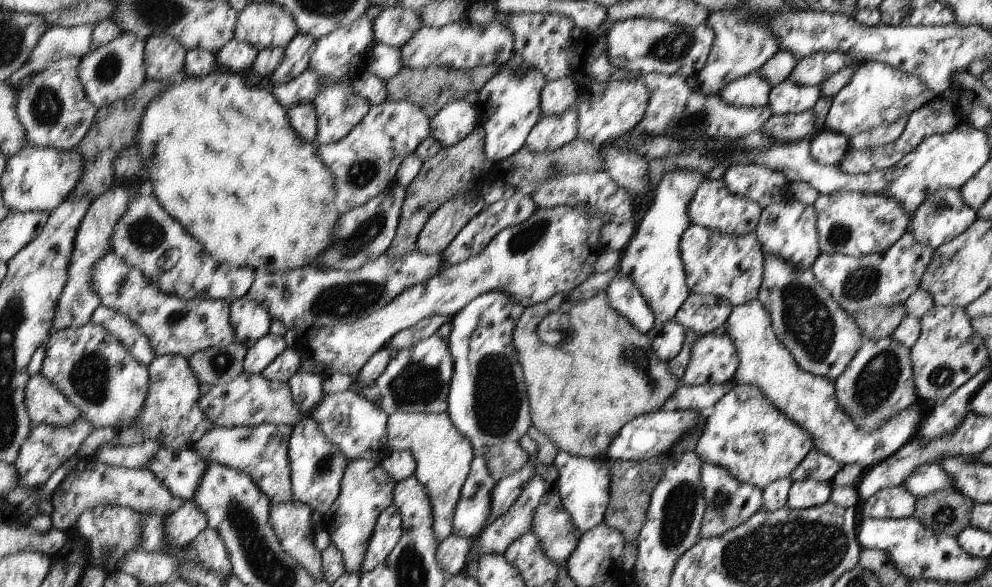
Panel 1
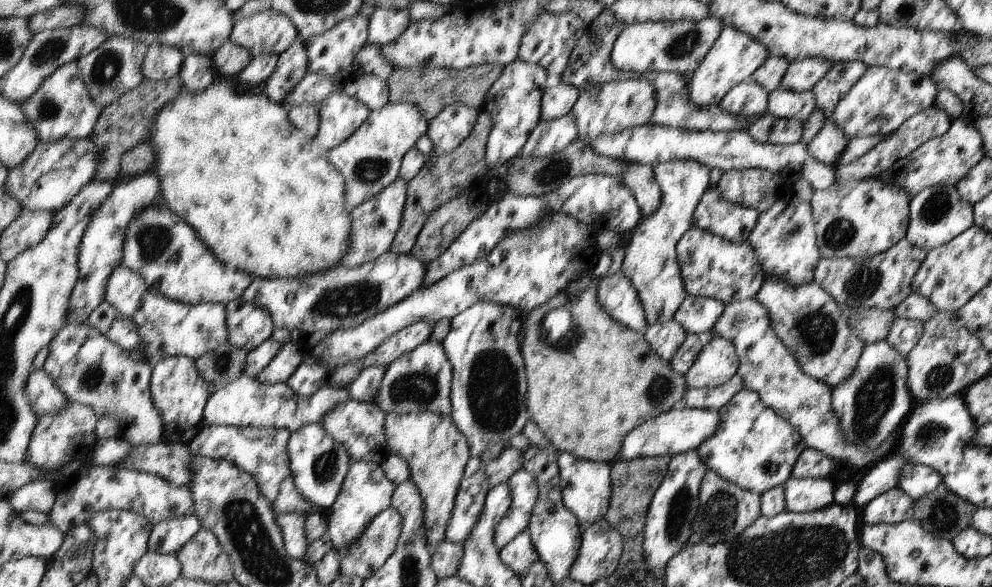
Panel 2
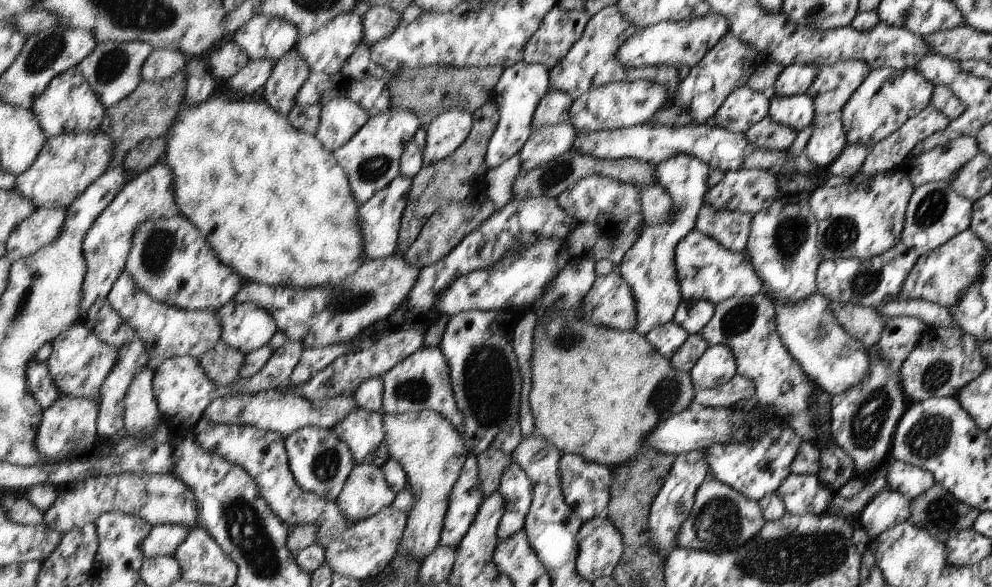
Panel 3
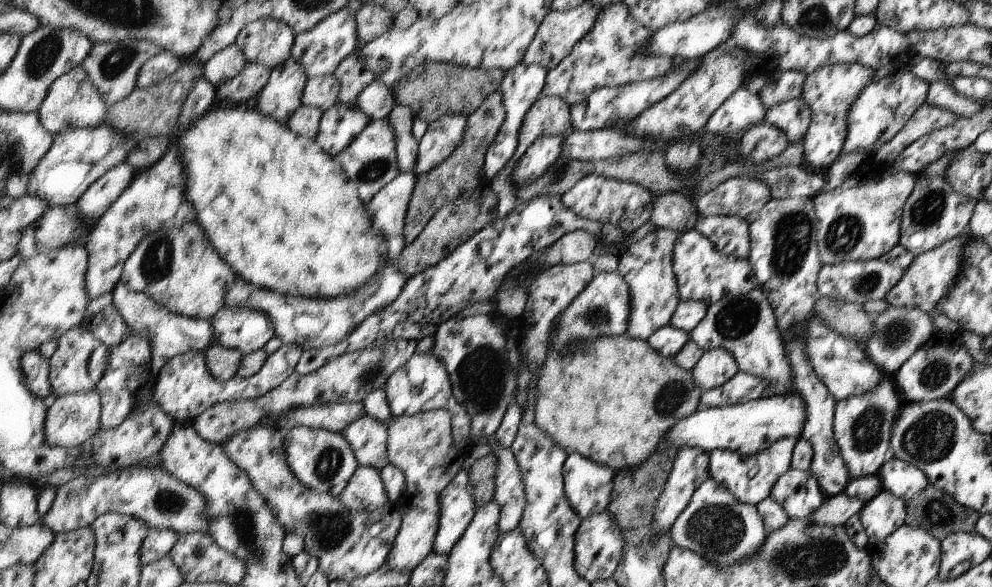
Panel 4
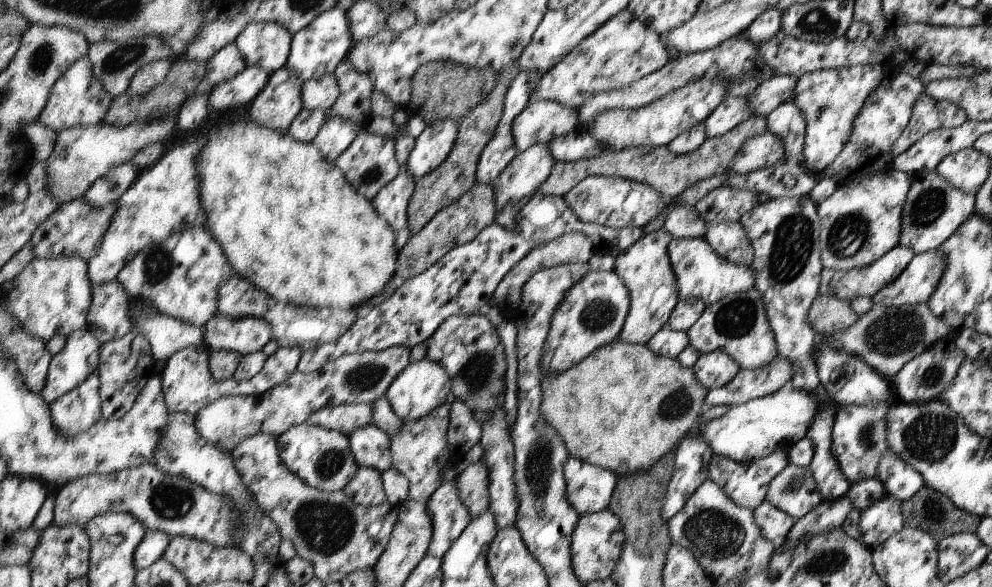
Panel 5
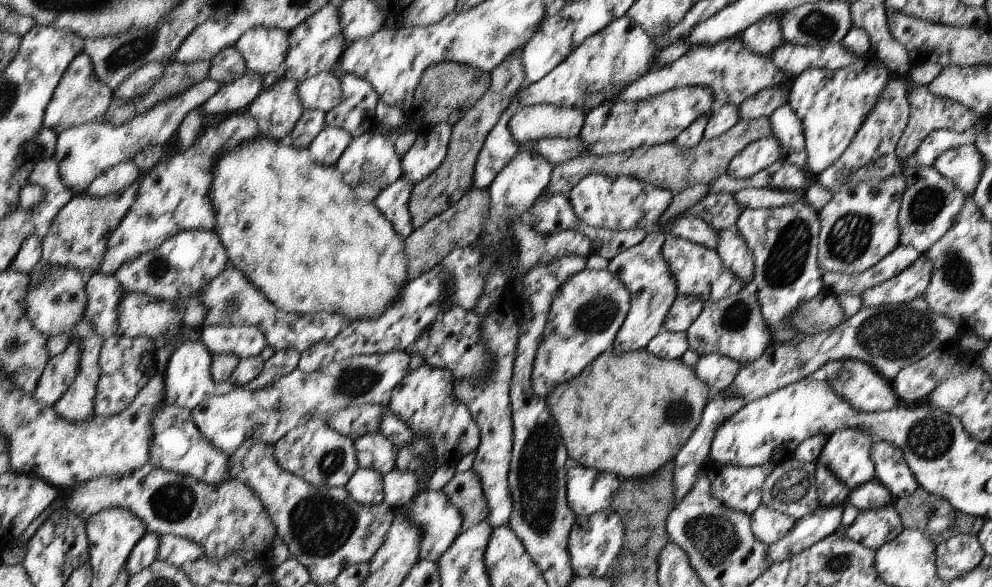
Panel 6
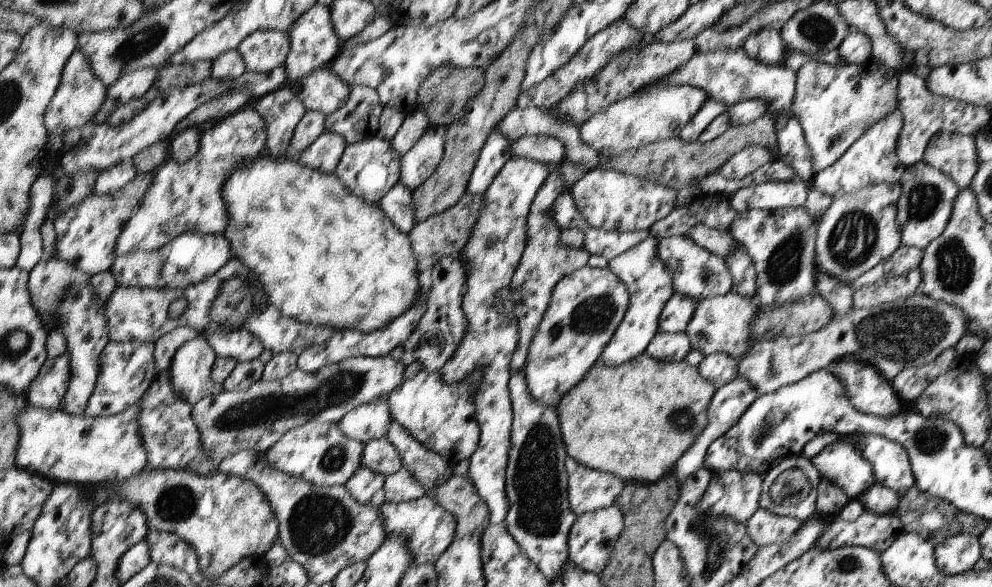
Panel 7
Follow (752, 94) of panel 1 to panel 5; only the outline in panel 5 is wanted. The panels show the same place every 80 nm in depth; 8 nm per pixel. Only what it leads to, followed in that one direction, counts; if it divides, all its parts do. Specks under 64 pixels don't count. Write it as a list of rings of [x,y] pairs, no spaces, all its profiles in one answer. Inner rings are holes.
[[[726,97],[703,122],[710,138],[722,136],[737,124],[754,116],[748,107],[748,97]]]

